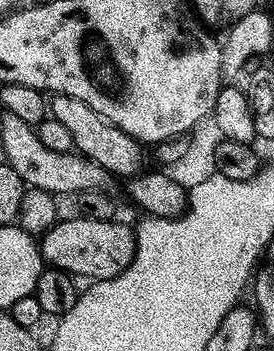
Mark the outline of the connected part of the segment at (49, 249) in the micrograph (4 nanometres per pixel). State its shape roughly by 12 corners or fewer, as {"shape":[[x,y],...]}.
{"shape":[[75,215],[41,237],[42,259],[87,281],[120,274],[135,229]]}

